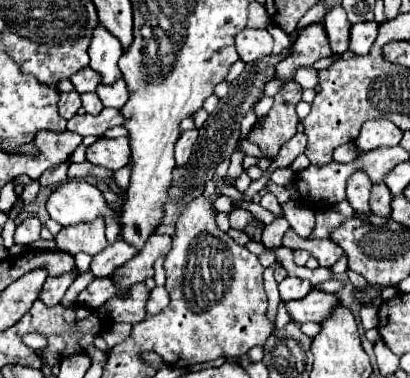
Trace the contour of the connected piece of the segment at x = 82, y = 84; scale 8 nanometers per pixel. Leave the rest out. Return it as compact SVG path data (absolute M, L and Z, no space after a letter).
M86 67L78 73L74 73L70 81L72 81L72 85L76 87L78 93L88 93L88 91L96 91L96 87L100 83L100 75L94 73L90 67Z

